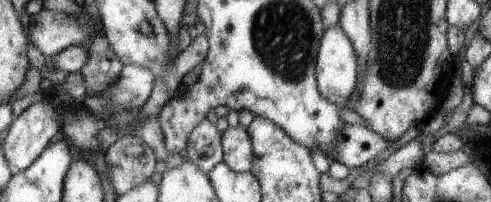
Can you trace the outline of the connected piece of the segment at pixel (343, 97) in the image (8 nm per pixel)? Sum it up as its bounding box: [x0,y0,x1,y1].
[316,25,359,106]

